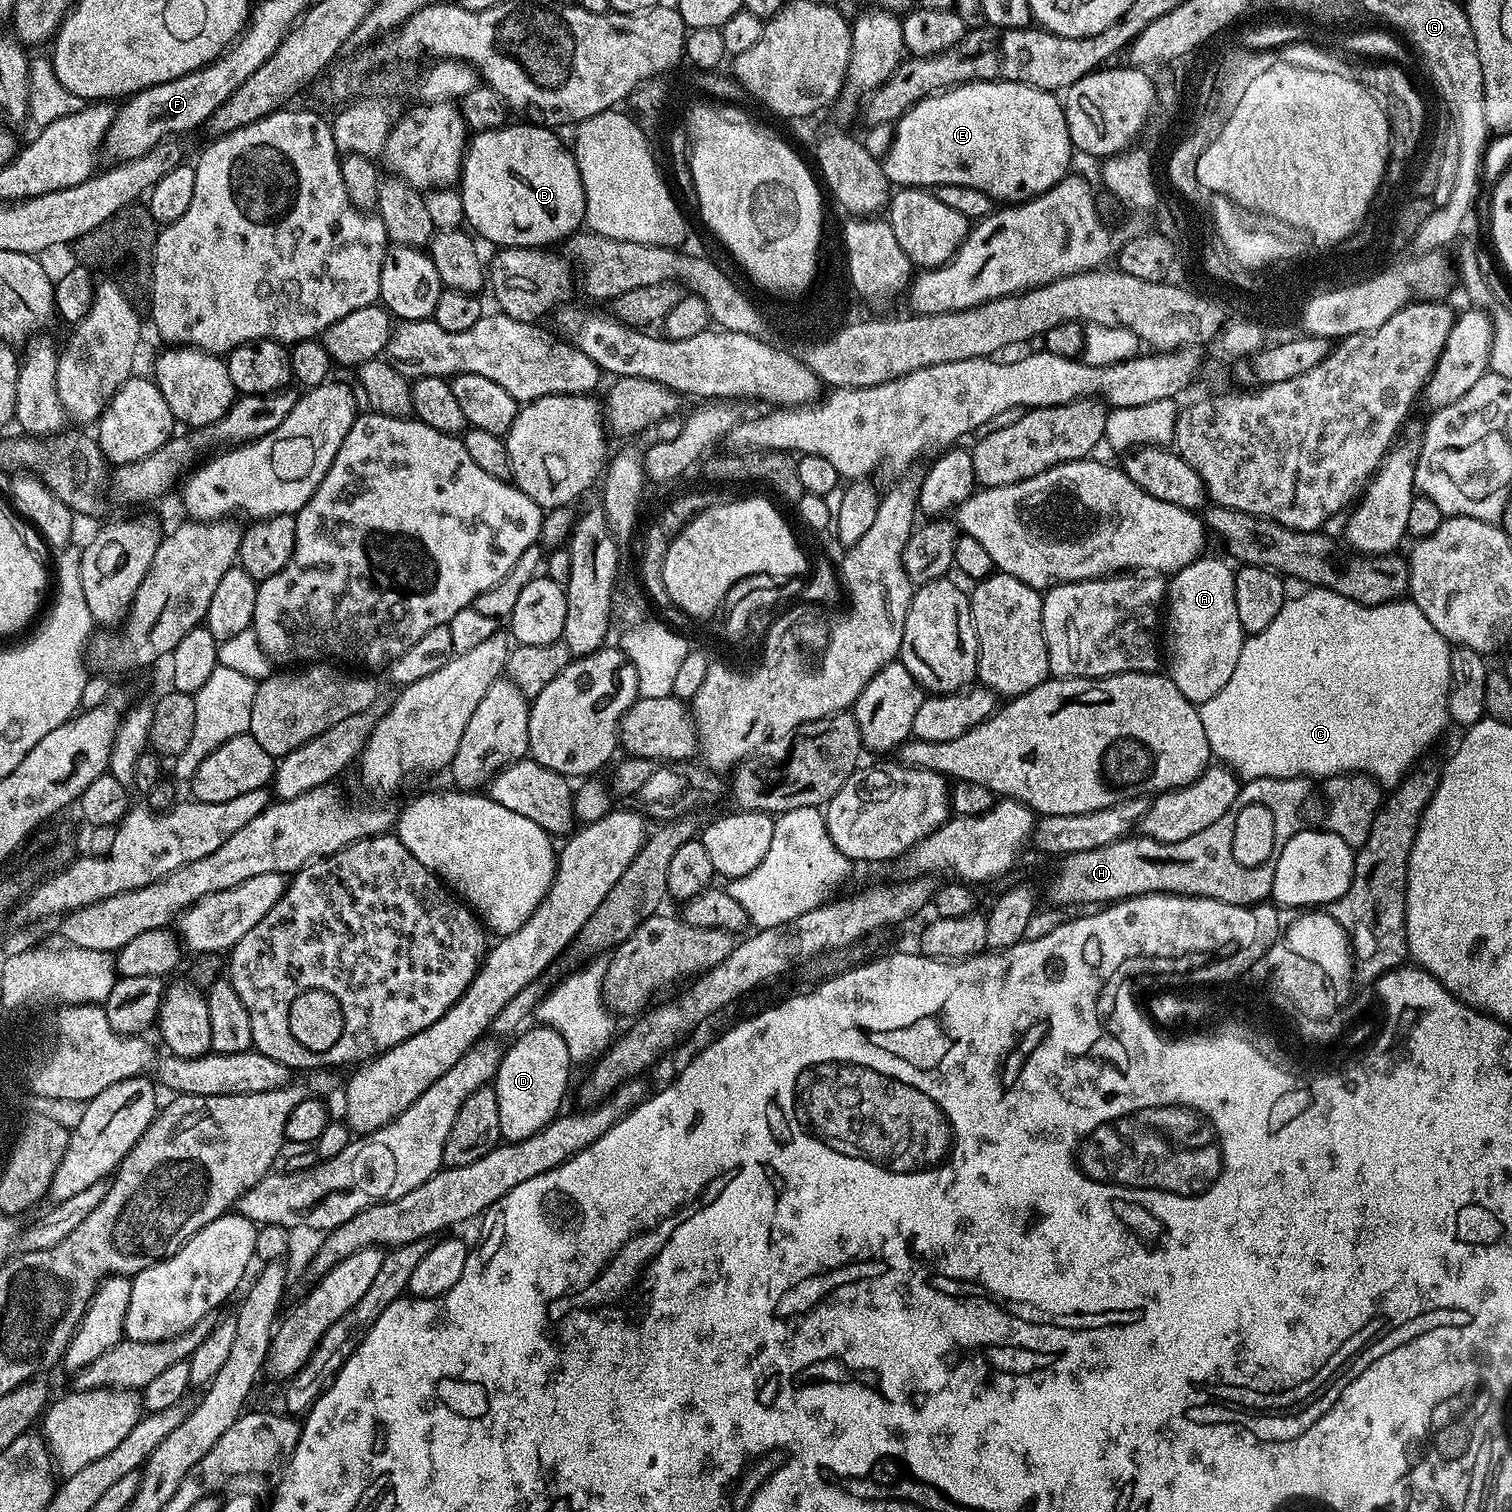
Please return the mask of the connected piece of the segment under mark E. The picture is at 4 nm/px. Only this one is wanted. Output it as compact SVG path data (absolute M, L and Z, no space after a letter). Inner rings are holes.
M975 80L973 84L958 84L947 92L937 92L934 96L927 96L904 113L895 121L890 150L882 157L884 173L889 181L896 186L935 186L937 184L957 184L958 186L974 186L974 190L982 190L998 202L1023 202L1031 200L1033 196L1041 196L1050 190L1064 176L1069 175L1074 157L1070 130L1066 126L1066 114L1061 97L1054 92L1047 92L1029 84L1006 82L1005 80Z

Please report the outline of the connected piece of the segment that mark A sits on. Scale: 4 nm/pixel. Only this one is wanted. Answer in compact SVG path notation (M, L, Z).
M1199 558L1185 568L1179 569L1166 584L1166 615L1162 620L1162 656L1166 661L1166 674L1186 694L1186 698L1199 706L1205 704L1234 674L1234 666L1238 663L1238 654L1242 654L1242 646L1246 633L1242 630L1242 622L1238 622L1238 606L1234 603L1235 571L1227 568L1220 560Z

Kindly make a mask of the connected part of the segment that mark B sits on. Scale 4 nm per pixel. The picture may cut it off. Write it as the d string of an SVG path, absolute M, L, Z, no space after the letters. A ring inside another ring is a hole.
M508 122L501 127L490 128L485 132L475 133L475 135L467 141L464 149L464 161L460 165L458 191L462 200L462 210L464 211L467 227L471 229L481 241L483 241L482 239L489 240L492 246L502 248L544 248L545 246L555 245L552 244L555 240L561 239L560 241L563 241L584 224L584 187L582 186L582 178L578 174L578 166L576 165L576 157L573 149L569 147L569 145L567 148L567 146L552 133L555 131L553 131L551 127L539 122L520 123L524 124L511 124L511 122Z

